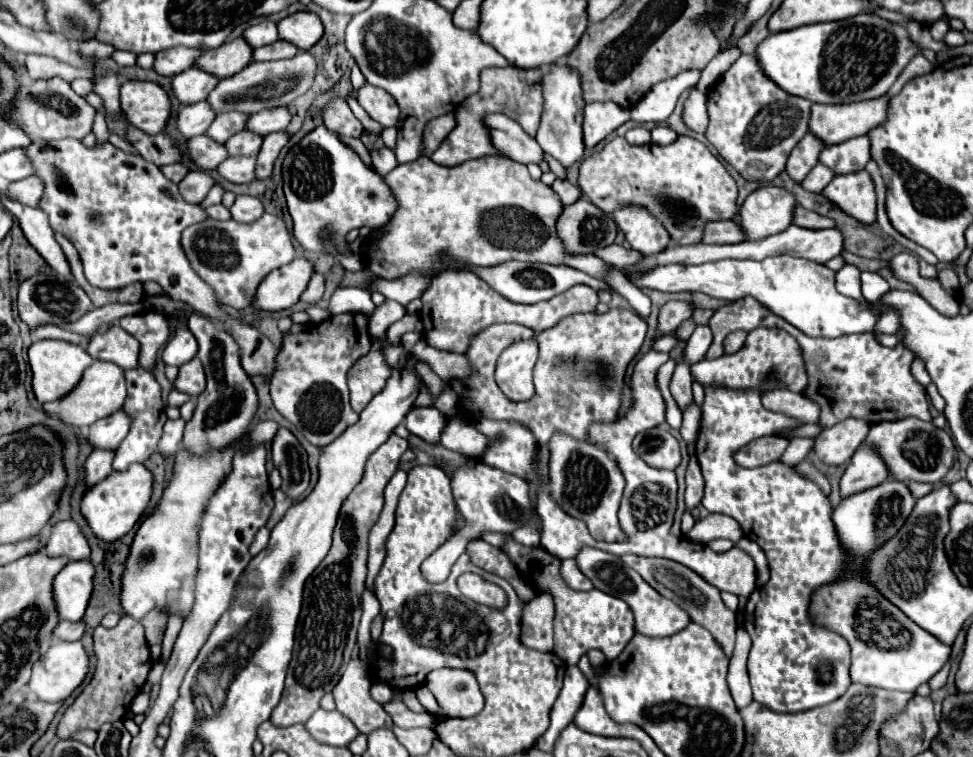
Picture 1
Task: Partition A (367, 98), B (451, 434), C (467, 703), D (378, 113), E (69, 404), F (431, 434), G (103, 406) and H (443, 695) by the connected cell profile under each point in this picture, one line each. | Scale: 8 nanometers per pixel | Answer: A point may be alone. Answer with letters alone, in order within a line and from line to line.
A D
B
C H
E G
F

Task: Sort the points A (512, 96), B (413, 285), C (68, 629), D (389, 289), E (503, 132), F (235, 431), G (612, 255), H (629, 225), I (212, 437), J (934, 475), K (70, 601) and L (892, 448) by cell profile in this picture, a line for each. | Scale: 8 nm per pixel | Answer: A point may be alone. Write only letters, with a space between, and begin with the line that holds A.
A
B D
C
E
F I
G
H
J L
K

